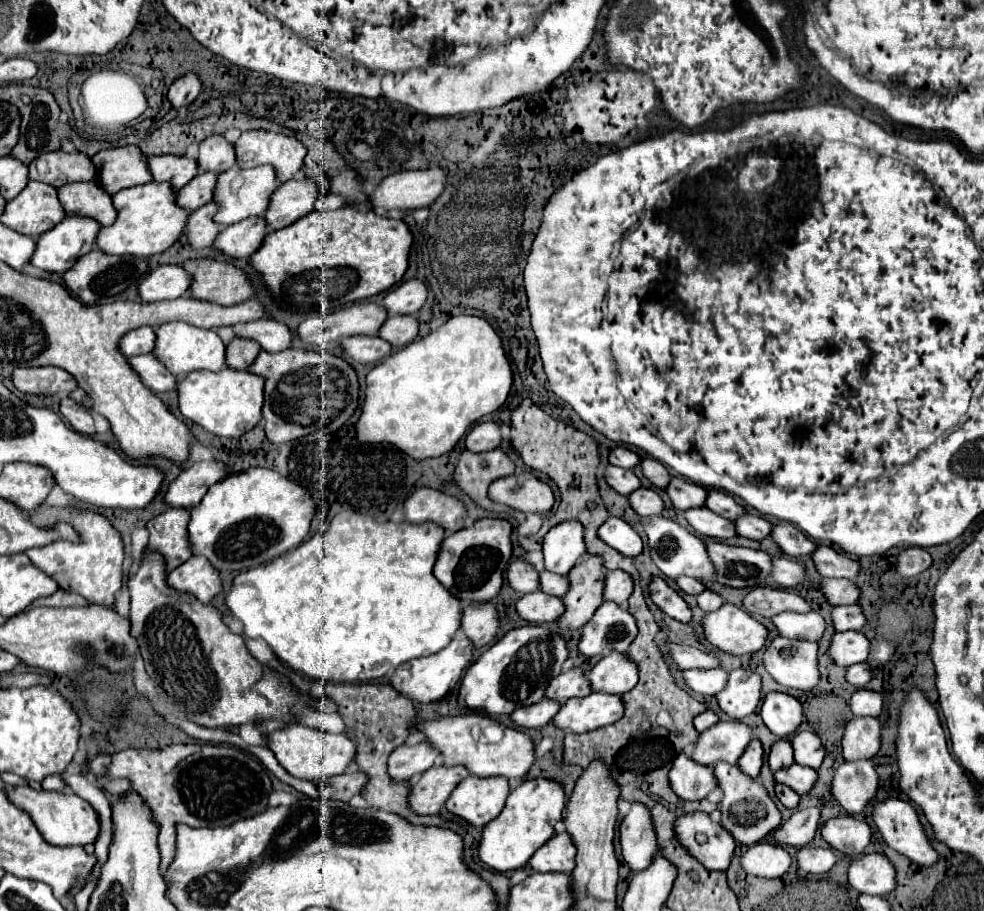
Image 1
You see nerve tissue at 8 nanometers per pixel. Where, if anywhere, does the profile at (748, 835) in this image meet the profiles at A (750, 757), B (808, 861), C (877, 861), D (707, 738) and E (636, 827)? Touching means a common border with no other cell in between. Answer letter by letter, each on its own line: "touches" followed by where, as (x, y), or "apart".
A: touches (746, 773)
B: apart
C: apart
D: touches (725, 761)
E: apart

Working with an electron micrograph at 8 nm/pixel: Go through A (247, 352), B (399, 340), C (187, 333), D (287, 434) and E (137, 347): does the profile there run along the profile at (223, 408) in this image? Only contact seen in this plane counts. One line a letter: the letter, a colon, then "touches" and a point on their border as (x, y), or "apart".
A: touches (236, 368)
B: apart
C: touches (207, 369)
D: touches (263, 391)
E: apart

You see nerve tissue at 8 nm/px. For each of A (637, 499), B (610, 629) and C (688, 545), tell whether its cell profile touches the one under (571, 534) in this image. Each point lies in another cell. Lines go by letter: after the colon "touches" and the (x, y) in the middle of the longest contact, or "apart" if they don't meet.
A: apart
B: apart
C: apart

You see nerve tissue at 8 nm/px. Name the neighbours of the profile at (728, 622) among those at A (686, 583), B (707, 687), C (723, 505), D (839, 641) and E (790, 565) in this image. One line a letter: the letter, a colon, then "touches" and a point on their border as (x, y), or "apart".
A: apart
B: apart
C: apart
D: apart
E: apart

